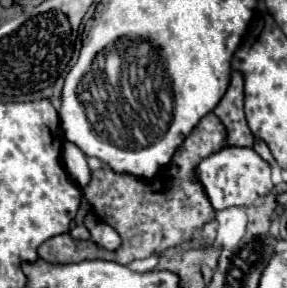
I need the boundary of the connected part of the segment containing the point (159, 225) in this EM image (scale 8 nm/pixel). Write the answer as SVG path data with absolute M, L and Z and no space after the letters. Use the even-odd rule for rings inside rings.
M209 112L199 120L193 132L177 148L171 162L157 172L151 180L143 180L125 172L115 172L107 166L91 172L91 182L83 188L85 200L89 200L95 216L111 224L121 236L121 246L113 252L99 248L91 240L73 240L69 232L63 236L51 236L51 240L39 246L39 256L51 264L71 264L83 260L111 260L117 264L129 264L137 258L151 254L163 254L167 248L179 246L193 238L193 232L203 228L215 218L215 210L203 192L203 184L197 178L197 164L219 152L227 144L227 130L221 120Z

